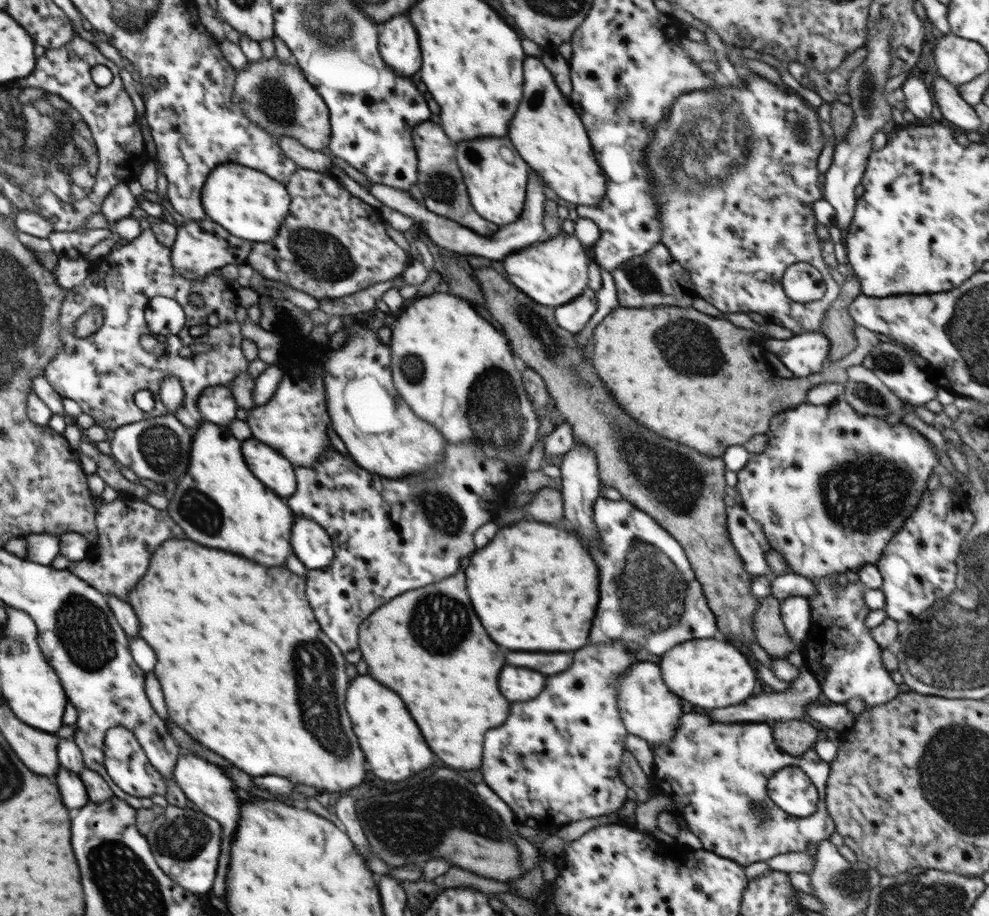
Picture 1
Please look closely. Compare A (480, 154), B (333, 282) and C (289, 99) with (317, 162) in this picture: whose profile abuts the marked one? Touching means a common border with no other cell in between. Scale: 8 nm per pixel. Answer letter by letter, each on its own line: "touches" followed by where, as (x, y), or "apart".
A: apart
B: touches (310, 169)
C: touches (299, 142)

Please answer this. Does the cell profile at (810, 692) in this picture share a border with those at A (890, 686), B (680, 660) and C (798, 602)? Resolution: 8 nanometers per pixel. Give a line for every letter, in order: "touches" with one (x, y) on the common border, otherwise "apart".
A: touches (815, 680)
B: touches (727, 706)
C: apart

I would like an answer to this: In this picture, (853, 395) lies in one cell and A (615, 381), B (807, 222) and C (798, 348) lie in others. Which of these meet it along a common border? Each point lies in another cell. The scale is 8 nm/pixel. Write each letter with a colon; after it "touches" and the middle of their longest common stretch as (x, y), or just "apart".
A: touches (847, 369)
B: apart
C: apart

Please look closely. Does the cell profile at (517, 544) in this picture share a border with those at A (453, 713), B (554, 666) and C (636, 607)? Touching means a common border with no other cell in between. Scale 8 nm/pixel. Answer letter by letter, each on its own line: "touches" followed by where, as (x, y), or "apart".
A: touches (478, 617)
B: touches (540, 652)
C: touches (598, 595)

